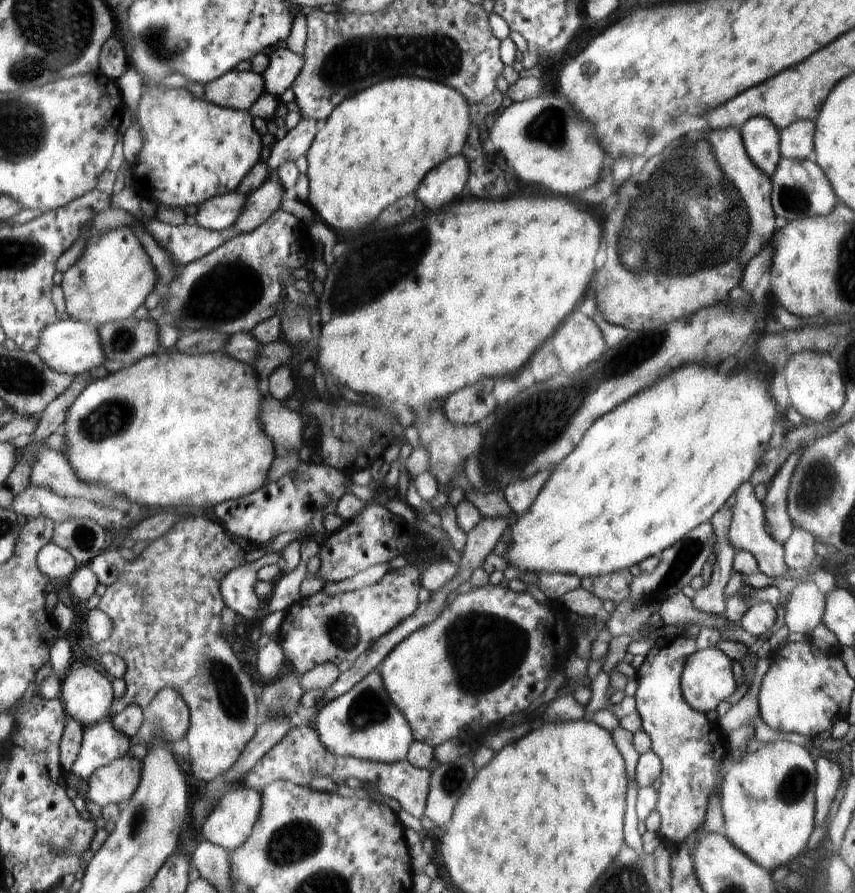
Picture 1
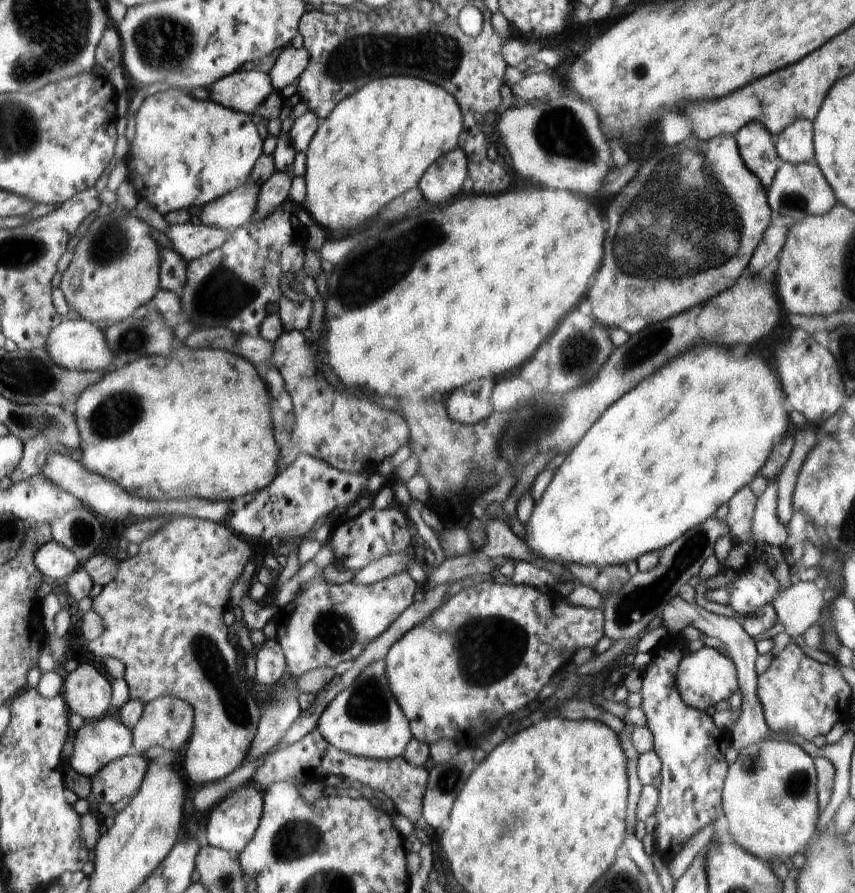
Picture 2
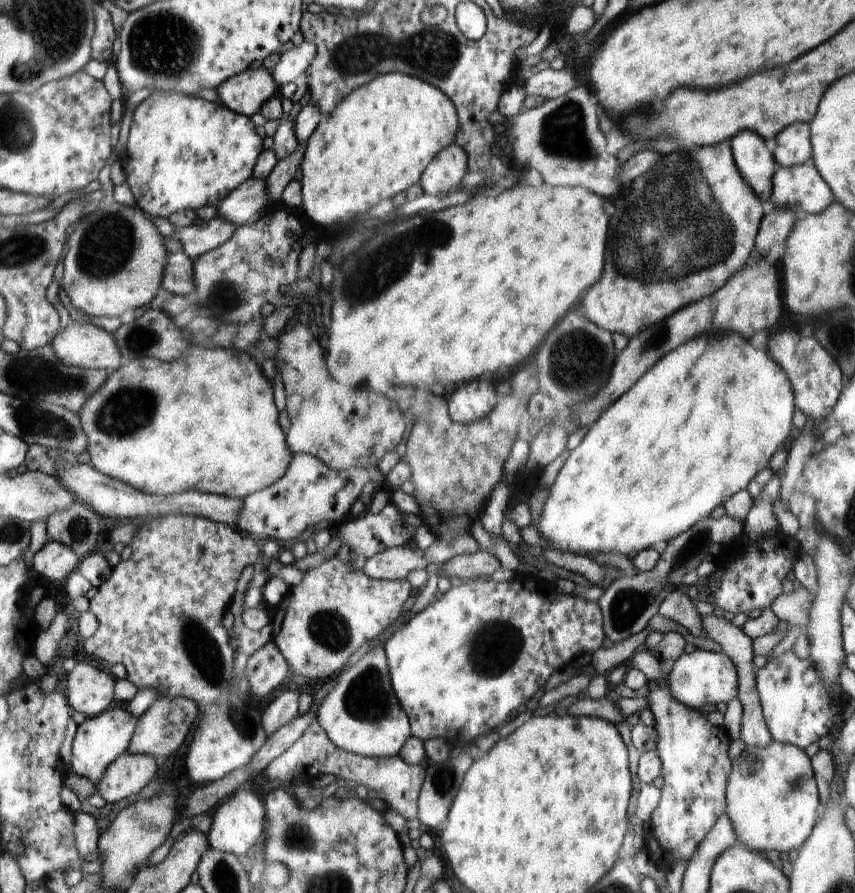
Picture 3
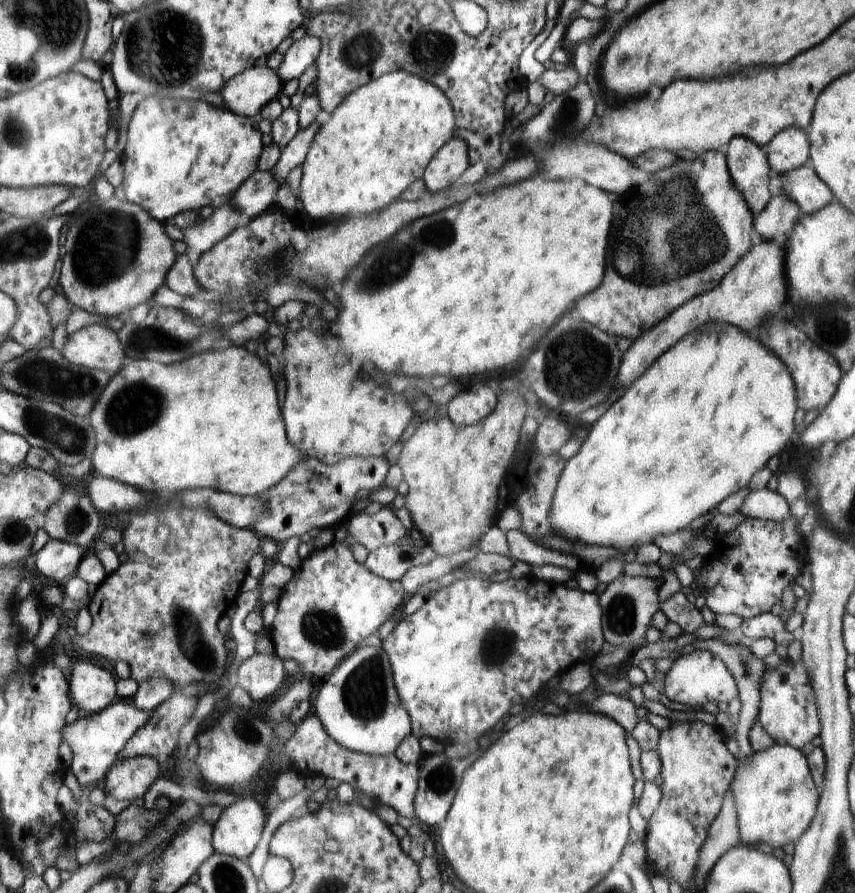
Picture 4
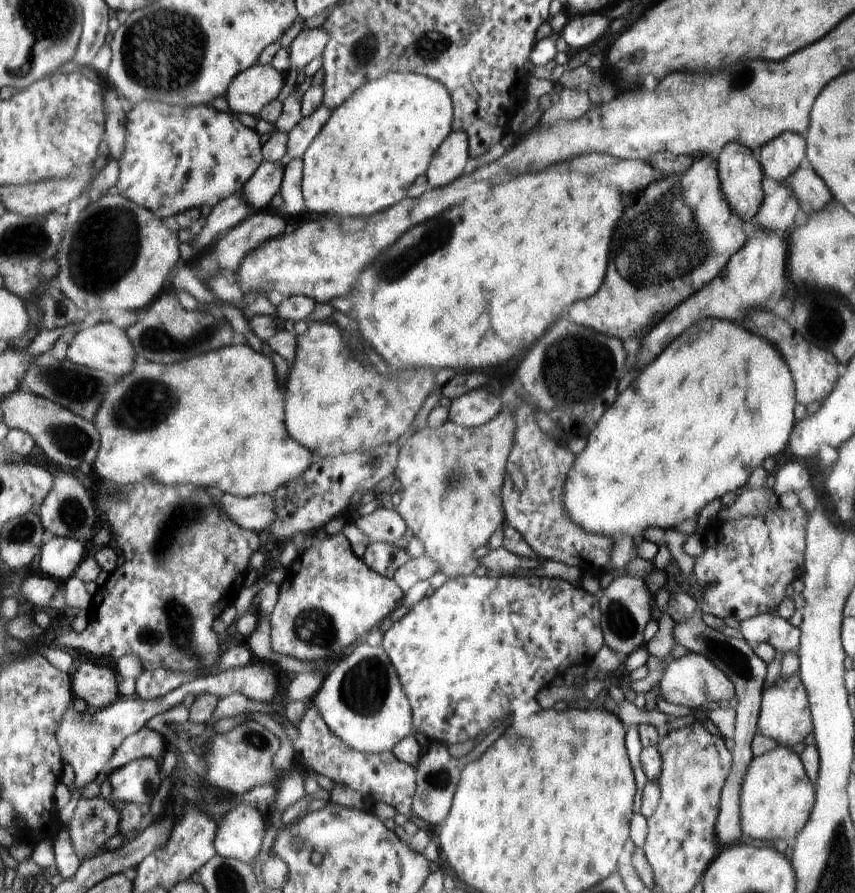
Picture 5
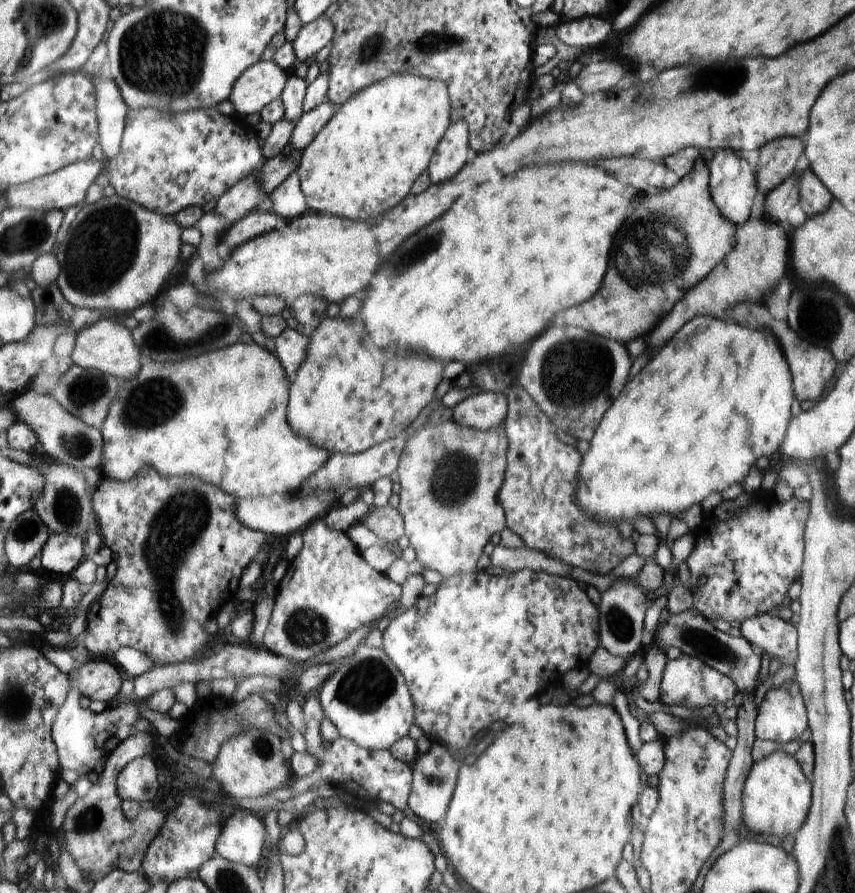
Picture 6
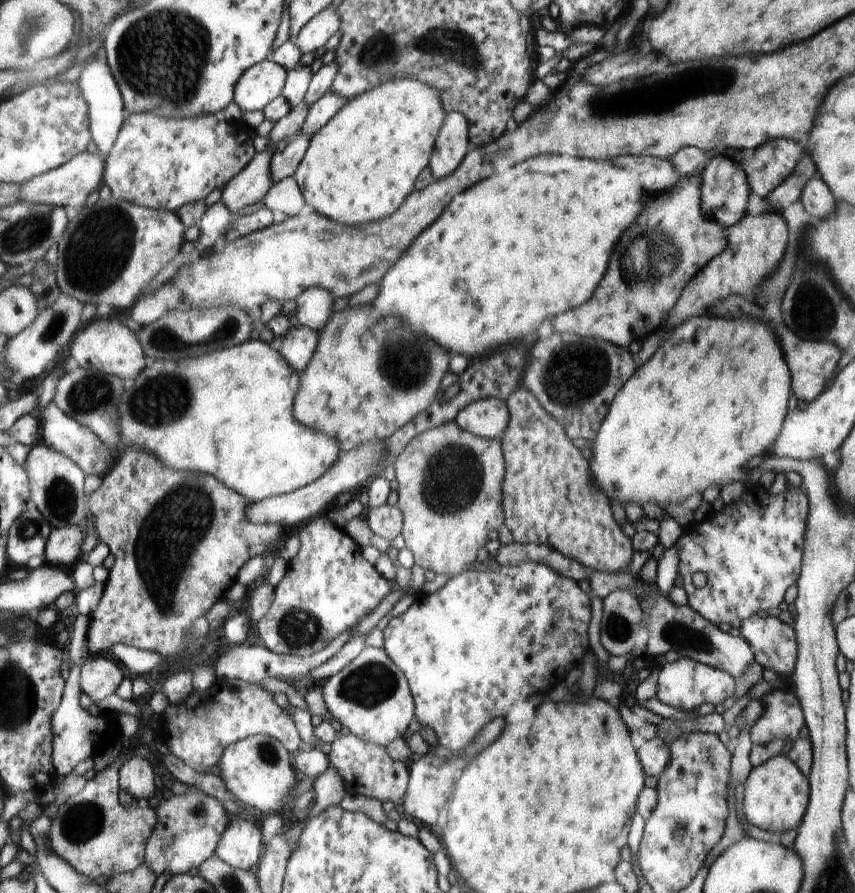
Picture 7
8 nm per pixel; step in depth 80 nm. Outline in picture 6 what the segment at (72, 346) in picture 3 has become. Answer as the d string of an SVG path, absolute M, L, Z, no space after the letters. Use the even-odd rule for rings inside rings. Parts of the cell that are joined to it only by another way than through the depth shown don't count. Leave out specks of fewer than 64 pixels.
M110 318L97 321L88 327L82 327L76 332L75 346L71 355L74 365L85 369L98 369L115 376L120 383L134 378L142 368L142 354L131 331Z

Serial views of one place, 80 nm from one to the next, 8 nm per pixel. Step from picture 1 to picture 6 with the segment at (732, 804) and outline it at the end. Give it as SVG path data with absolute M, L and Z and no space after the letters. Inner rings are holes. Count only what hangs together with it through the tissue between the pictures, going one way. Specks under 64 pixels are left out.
M780 748L752 765L741 794L742 822L747 830L758 836L774 834L783 839L788 834L795 834L808 816L812 789L813 784L806 778L798 761Z

